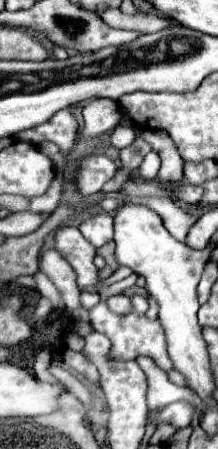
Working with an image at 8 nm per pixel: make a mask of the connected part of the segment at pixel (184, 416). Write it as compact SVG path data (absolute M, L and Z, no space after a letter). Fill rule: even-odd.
M175 402L175 404L171 404L171 406L161 410L157 422L159 424L161 422L171 422L177 428L185 428L185 426L191 424L193 414L195 414L195 406L191 402Z

